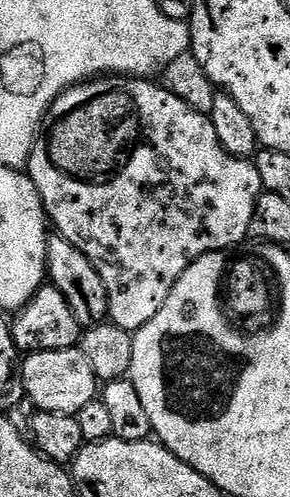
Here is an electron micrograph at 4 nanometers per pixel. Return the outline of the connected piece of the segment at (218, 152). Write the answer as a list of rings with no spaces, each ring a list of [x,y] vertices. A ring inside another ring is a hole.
[[[95,77],[63,91],[42,118],[38,138],[34,140],[34,148],[30,151],[28,174],[40,193],[42,208],[46,210],[47,220],[52,224],[53,230],[55,227],[58,230],[55,232],[61,238],[67,239],[76,249],[80,249],[80,253],[84,253],[84,257],[88,257],[88,261],[96,269],[106,290],[109,322],[131,333],[148,325],[148,321],[152,321],[152,317],[160,313],[176,281],[180,281],[182,274],[196,260],[208,253],[229,252],[242,245],[242,242],[247,242],[252,213],[256,209],[256,201],[263,193],[260,173],[254,162],[250,159],[236,159],[222,148],[209,115],[202,115],[196,109],[184,105],[180,97],[146,77]]]

